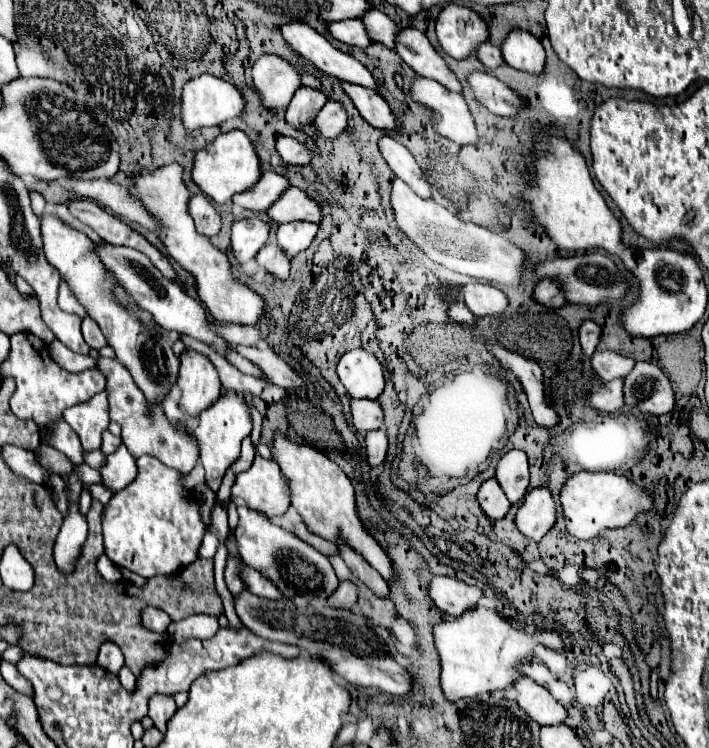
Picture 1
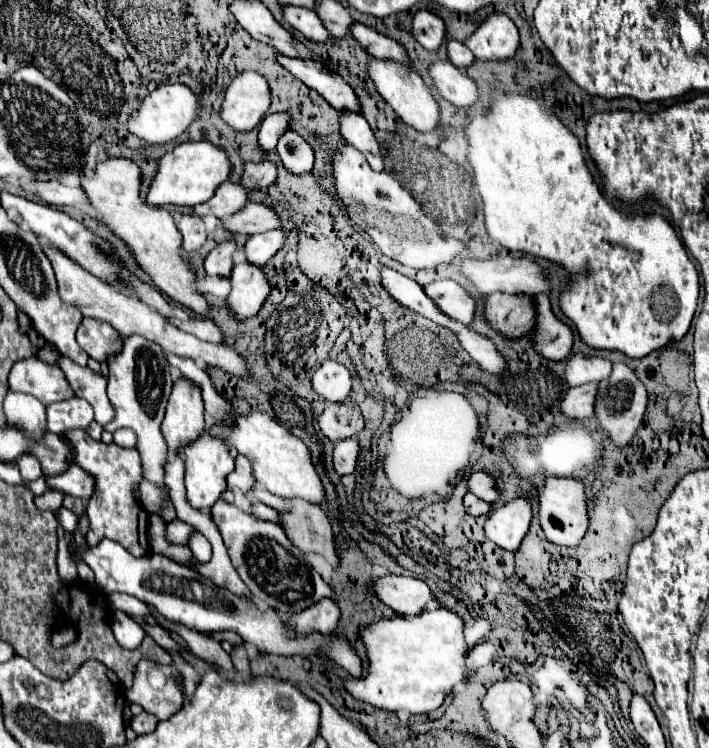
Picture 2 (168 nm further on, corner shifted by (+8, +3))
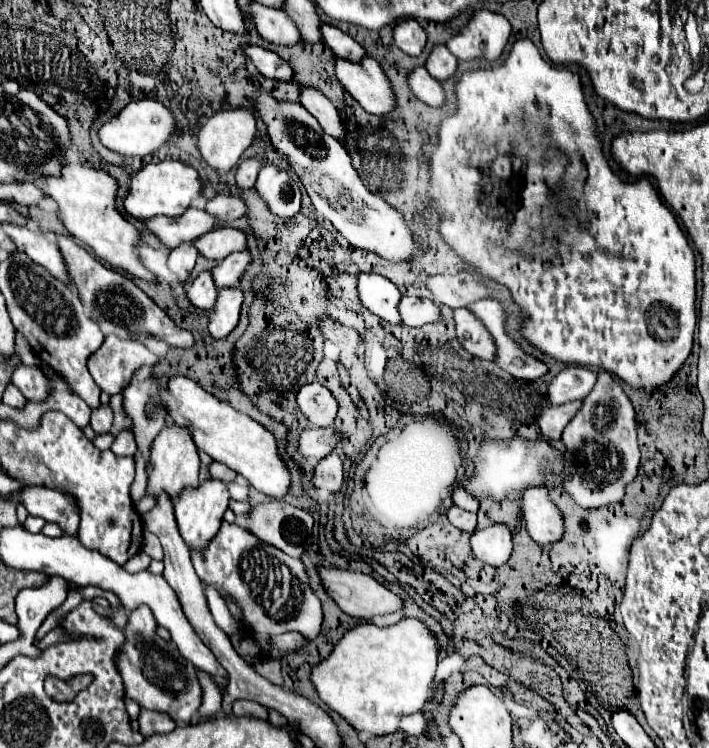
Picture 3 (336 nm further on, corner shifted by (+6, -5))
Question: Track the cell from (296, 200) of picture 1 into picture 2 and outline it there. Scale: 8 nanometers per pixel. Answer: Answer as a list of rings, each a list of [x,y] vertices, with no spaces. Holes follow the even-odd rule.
[[[247,203],[243,209],[239,209],[239,213],[225,219],[223,227],[231,235],[251,237],[255,233],[265,233],[265,231],[271,231],[271,229],[279,229],[281,221],[269,205],[265,205],[265,203]]]

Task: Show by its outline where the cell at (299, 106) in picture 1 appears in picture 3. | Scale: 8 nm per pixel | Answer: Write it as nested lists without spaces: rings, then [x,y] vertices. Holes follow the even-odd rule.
[[[249,157],[249,159],[245,159],[241,165],[239,165],[239,169],[237,169],[237,185],[239,187],[253,187],[255,185],[255,181],[257,181],[257,173],[261,171],[261,167],[265,165],[265,161],[261,159],[261,157]]]

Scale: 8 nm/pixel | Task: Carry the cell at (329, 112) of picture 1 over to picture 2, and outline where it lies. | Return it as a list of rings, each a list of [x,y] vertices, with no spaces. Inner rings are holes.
[[[287,131],[277,143],[277,161],[291,173],[303,175],[313,169],[313,149],[309,143],[293,131]]]

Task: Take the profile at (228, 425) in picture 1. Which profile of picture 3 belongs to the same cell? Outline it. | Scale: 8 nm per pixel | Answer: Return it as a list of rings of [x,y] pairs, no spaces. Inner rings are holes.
[[[207,479],[201,481],[197,487],[187,487],[181,491],[181,495],[175,497],[175,517],[177,517],[177,525],[181,531],[181,537],[185,539],[185,543],[193,549],[201,549],[205,547],[211,537],[217,533],[217,529],[223,523],[223,513],[229,507],[229,489],[223,481],[219,479]]]

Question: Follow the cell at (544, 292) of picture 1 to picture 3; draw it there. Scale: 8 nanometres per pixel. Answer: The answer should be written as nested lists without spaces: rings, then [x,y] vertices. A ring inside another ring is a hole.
[[[465,307],[455,309],[455,325],[457,325],[457,337],[461,345],[469,349],[469,353],[483,357],[491,363],[497,359],[497,345],[491,333],[469,309]]]

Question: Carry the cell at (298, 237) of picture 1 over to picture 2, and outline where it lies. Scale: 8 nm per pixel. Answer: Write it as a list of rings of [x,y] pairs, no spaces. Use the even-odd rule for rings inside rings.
[[[273,229],[267,233],[259,233],[255,237],[249,237],[245,243],[245,259],[251,265],[263,267],[283,245],[285,233],[281,229]]]

